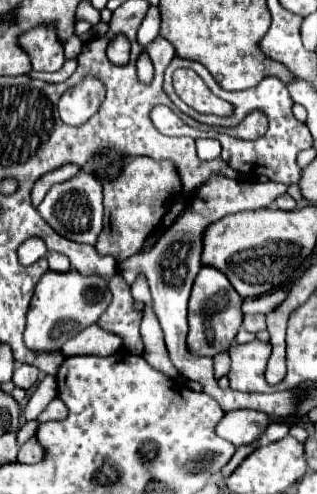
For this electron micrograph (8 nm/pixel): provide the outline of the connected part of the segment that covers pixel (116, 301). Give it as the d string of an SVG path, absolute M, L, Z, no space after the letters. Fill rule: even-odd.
M116 272L108 280L108 286L110 286L110 292L114 294L114 298L112 298L112 304L108 306L108 310L104 312L104 316L98 320L98 326L122 336L124 346L128 350L142 354L142 350L144 350L142 336L140 336L142 312L134 312L134 308L132 308L134 298L120 272Z

